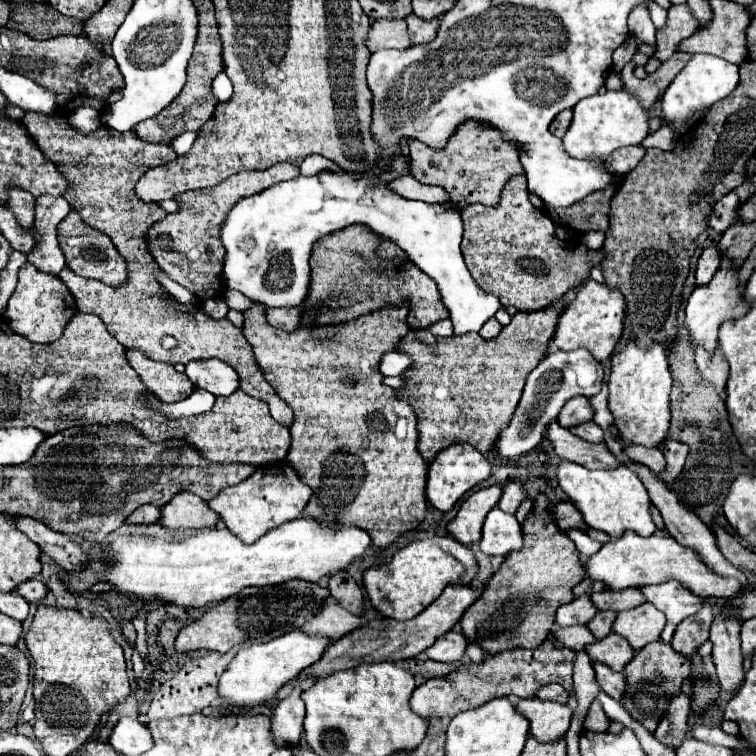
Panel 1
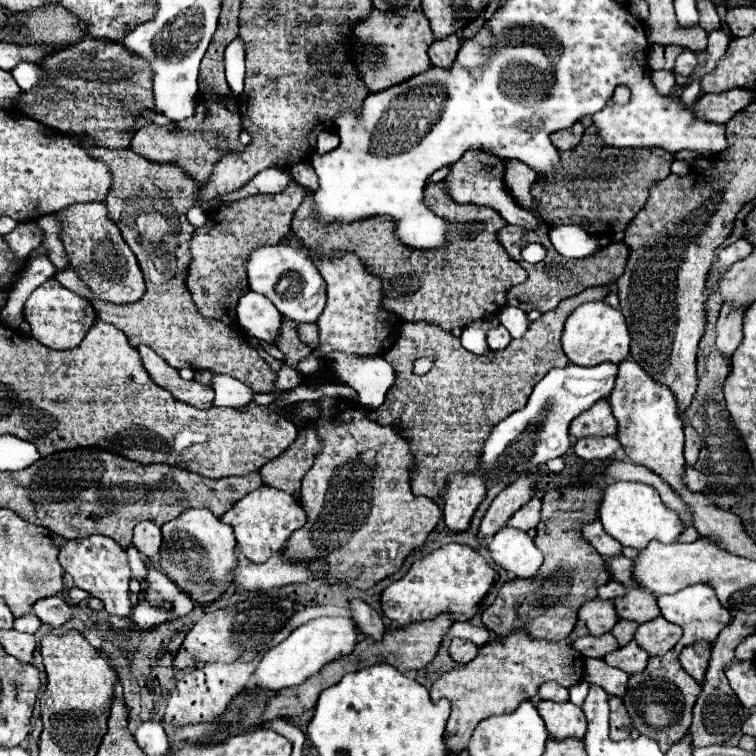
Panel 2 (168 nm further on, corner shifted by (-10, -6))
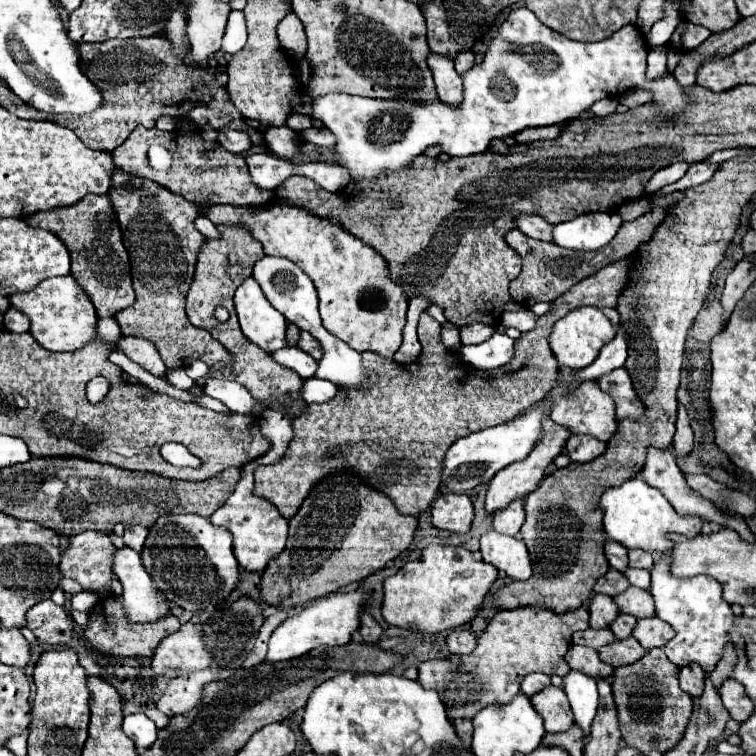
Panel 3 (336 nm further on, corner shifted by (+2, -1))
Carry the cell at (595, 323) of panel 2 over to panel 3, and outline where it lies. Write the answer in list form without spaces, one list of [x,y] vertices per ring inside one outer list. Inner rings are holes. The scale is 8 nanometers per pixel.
[[[580,307],[554,323],[554,329],[550,335],[550,349],[558,359],[558,365],[578,371],[588,367],[596,359],[600,349],[614,339],[614,335],[616,335],[614,325],[598,307]]]

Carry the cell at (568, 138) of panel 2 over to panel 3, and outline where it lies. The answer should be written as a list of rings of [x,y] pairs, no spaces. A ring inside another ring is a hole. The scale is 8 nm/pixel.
[[[552,125],[552,127],[524,129],[518,135],[514,135],[514,139],[516,143],[534,143],[534,141],[544,141],[544,139],[556,139],[556,135],[560,135],[560,127]]]

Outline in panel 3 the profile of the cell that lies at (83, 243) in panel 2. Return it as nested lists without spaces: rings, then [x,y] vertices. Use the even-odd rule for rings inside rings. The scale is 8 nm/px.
[[[106,193],[86,195],[82,201],[68,207],[38,211],[34,215],[24,217],[24,221],[32,227],[40,227],[54,233],[64,241],[72,257],[70,275],[92,299],[98,311],[98,317],[114,317],[118,311],[134,305],[136,297],[134,297],[132,279],[130,279],[128,251],[122,245],[122,231],[118,225],[118,217]]]

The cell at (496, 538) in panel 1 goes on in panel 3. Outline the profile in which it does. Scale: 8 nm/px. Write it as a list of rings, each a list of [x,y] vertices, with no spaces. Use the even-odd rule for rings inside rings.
[[[498,531],[482,535],[480,553],[486,563],[504,571],[514,581],[524,581],[532,575],[532,563],[526,545],[510,535],[502,535]]]

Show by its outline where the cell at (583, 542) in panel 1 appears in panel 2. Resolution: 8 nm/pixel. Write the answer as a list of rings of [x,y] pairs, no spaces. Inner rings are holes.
[[[604,556],[606,570],[624,586],[632,586],[632,560],[624,556]]]

